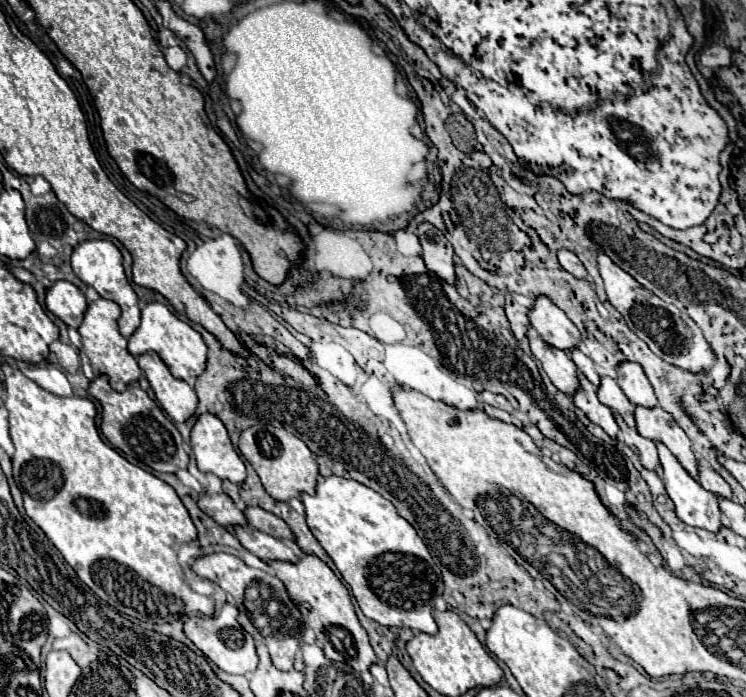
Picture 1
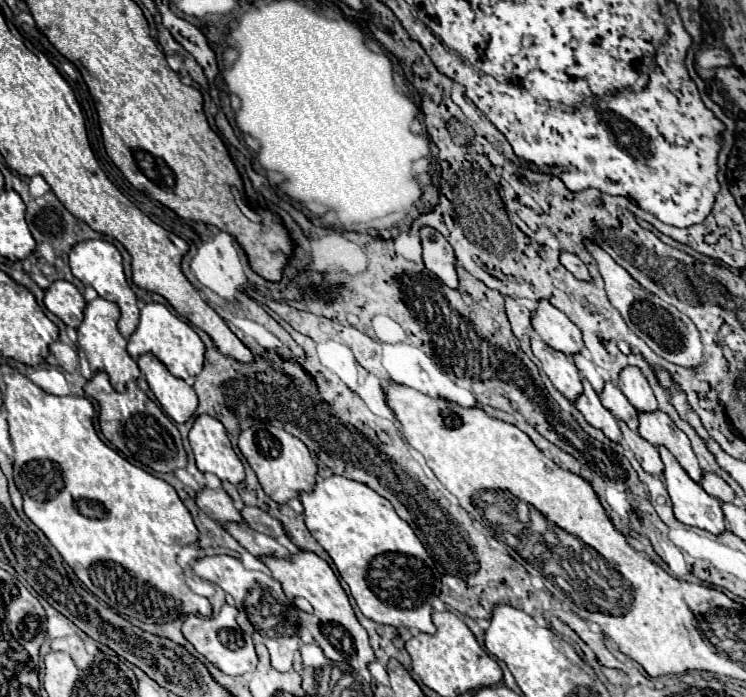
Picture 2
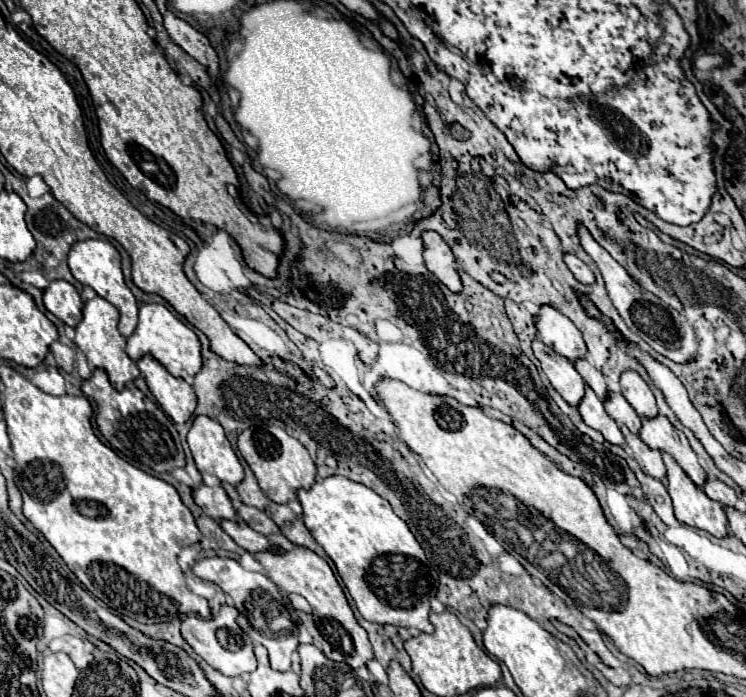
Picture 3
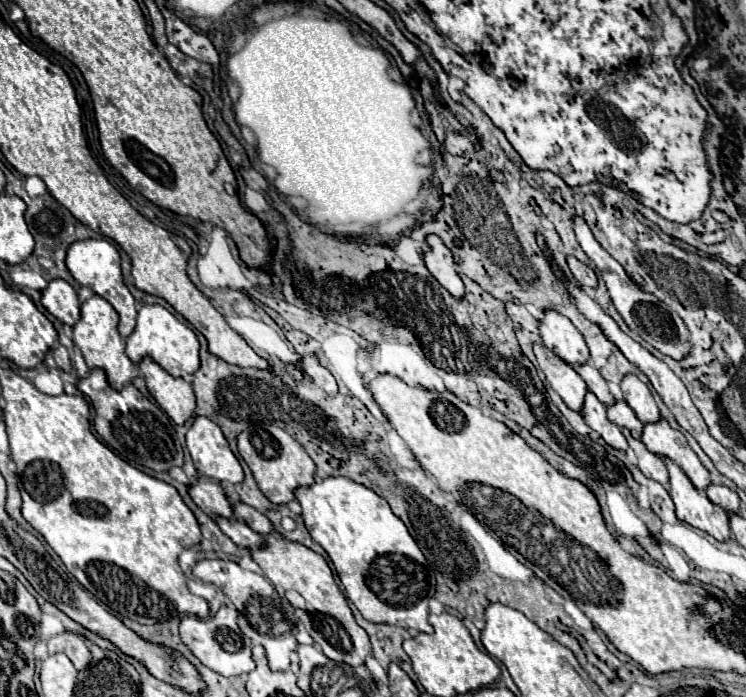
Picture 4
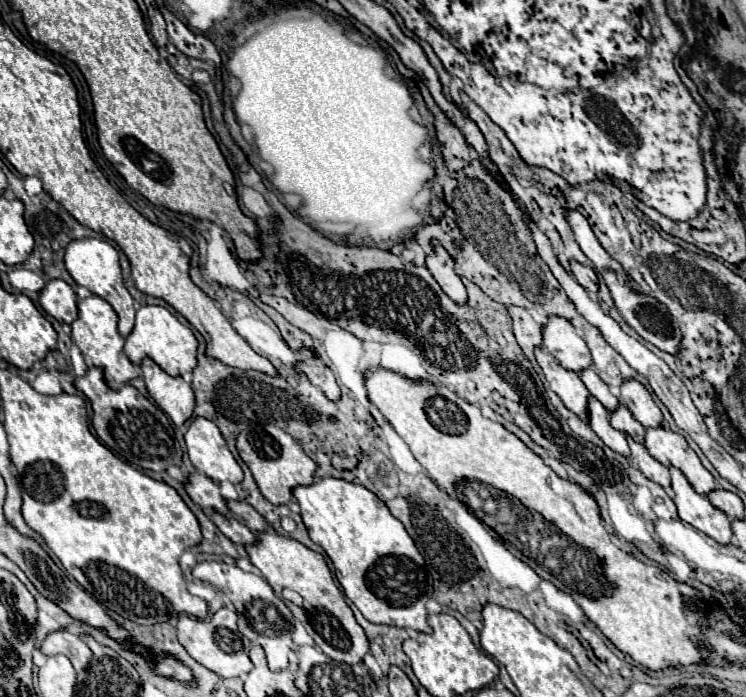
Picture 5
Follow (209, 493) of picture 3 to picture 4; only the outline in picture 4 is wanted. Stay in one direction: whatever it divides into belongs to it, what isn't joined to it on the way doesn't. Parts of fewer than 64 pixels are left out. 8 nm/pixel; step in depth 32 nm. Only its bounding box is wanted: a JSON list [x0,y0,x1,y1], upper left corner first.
[190,478,234,518]

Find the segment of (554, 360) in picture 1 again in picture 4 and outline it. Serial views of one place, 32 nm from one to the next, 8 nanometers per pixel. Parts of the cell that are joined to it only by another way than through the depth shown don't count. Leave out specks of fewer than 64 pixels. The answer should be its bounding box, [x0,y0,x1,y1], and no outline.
[534,342,586,412]

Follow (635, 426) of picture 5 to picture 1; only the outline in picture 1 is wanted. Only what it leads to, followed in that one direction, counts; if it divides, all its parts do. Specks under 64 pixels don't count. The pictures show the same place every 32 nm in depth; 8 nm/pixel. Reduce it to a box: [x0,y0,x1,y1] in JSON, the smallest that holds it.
[598,376,634,428]

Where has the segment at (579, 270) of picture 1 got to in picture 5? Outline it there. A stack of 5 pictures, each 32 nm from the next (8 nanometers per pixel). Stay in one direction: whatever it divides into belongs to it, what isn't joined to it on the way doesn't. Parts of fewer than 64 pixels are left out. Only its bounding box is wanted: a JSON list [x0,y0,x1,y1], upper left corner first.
[570,260,598,292]

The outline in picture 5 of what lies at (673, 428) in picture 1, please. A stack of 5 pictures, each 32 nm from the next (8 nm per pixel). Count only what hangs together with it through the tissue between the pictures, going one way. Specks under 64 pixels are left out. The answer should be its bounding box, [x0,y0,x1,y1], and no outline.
[644,426,716,494]

